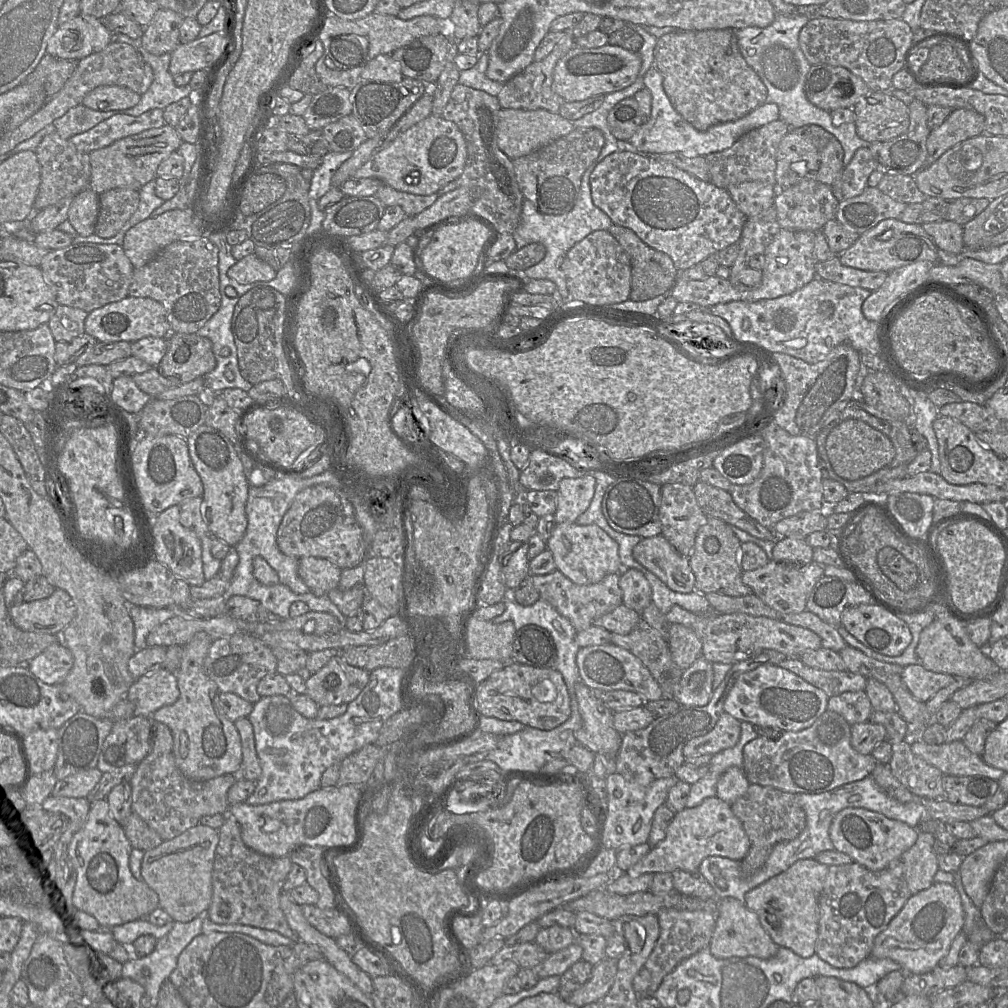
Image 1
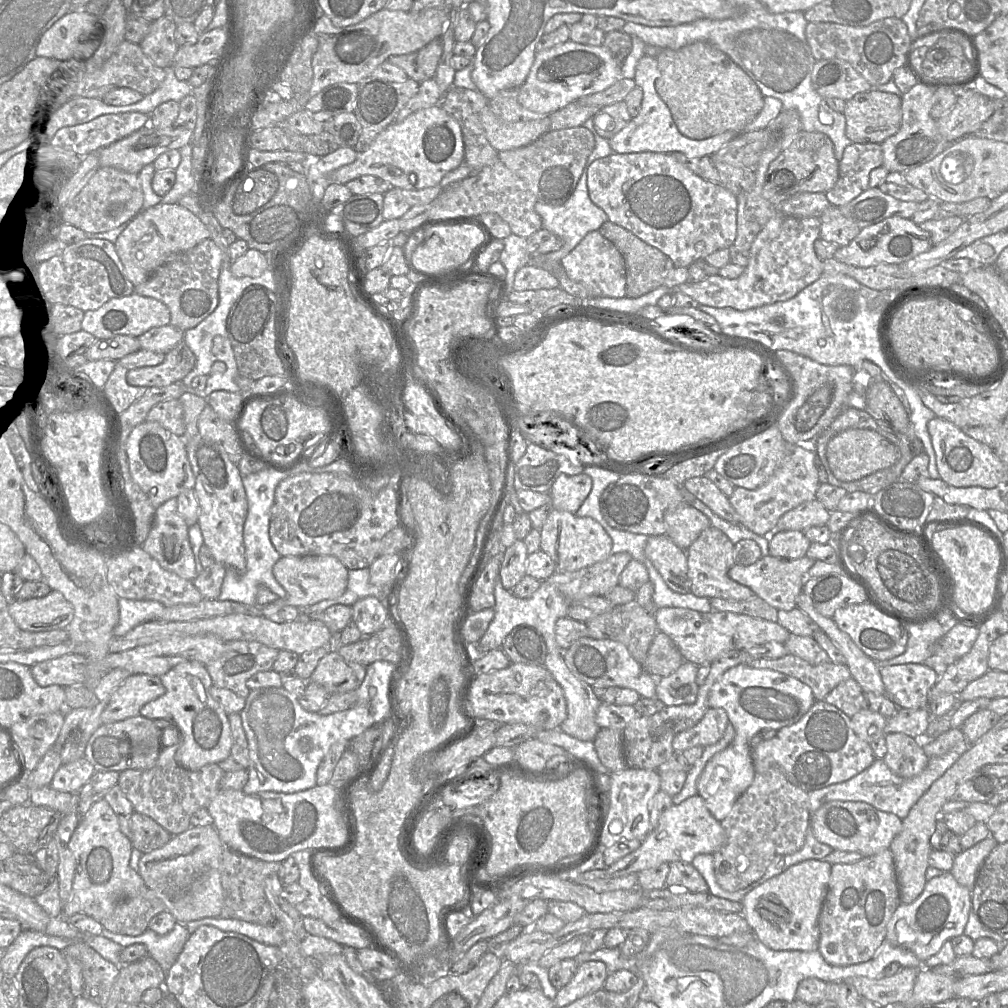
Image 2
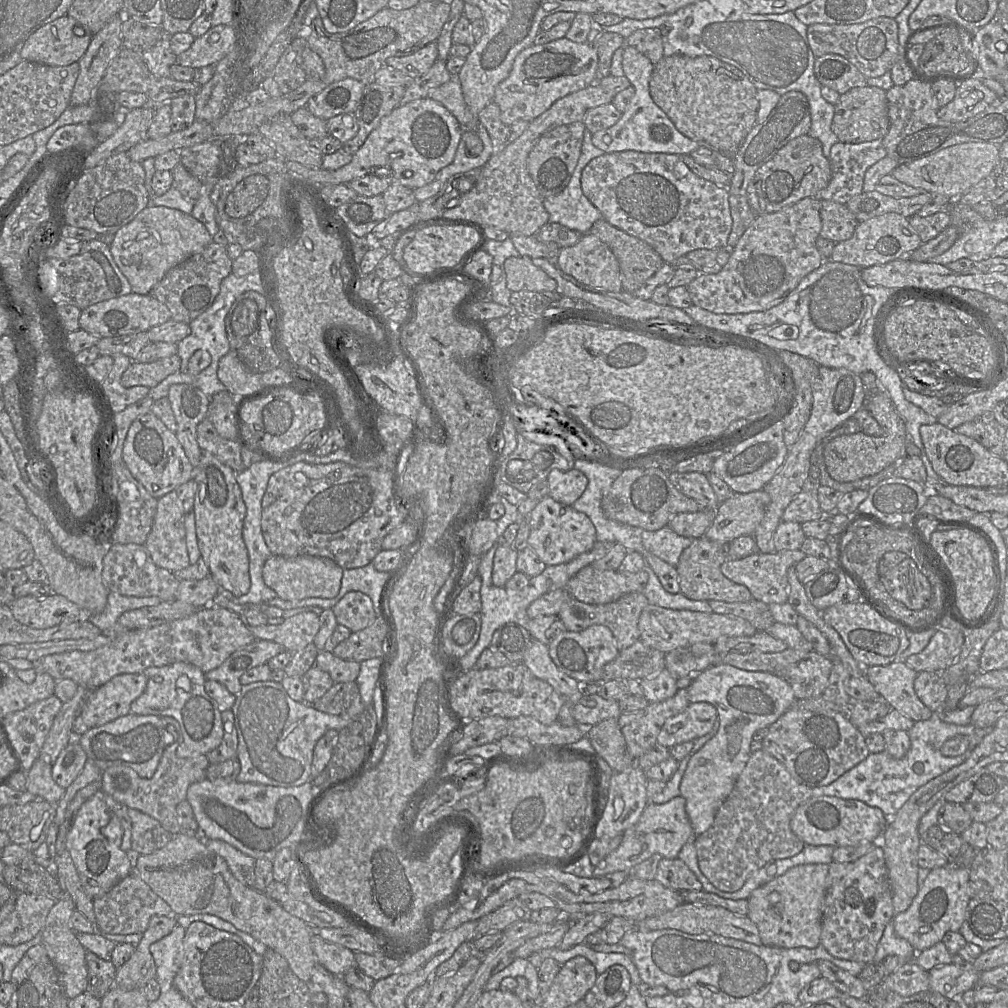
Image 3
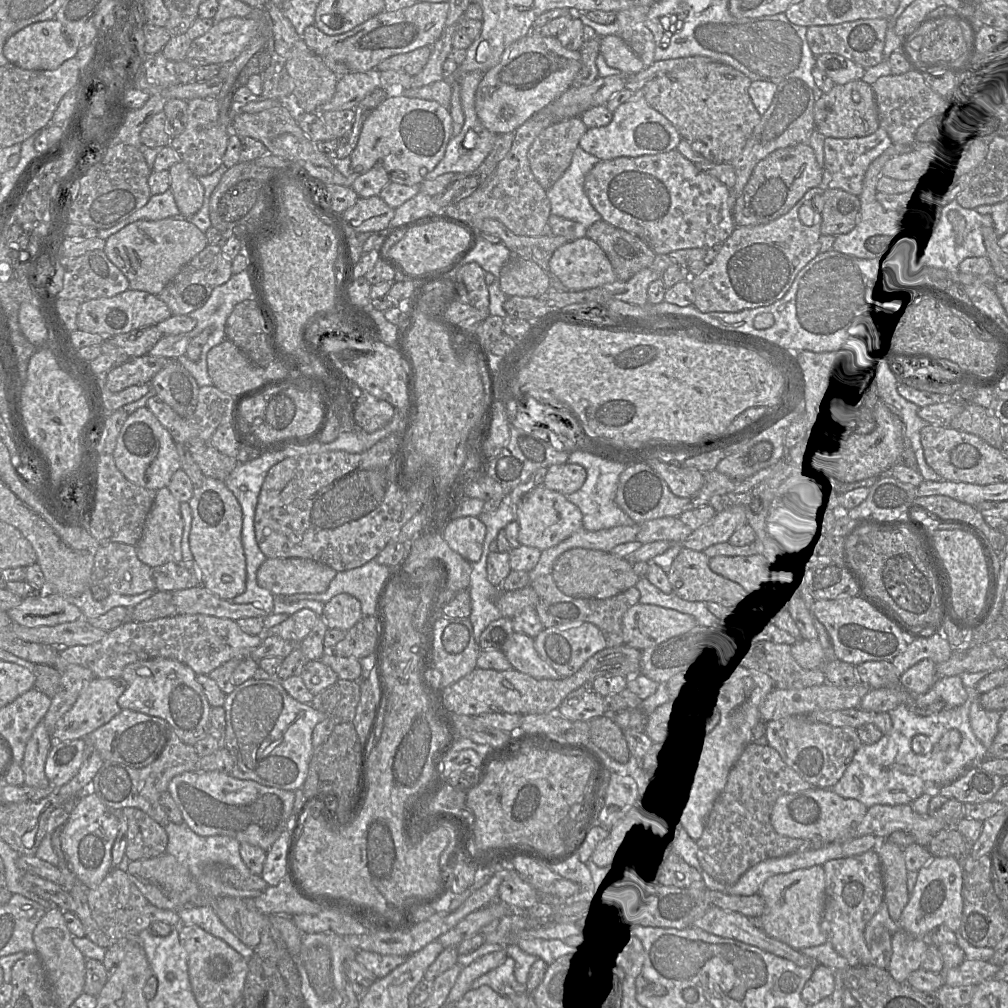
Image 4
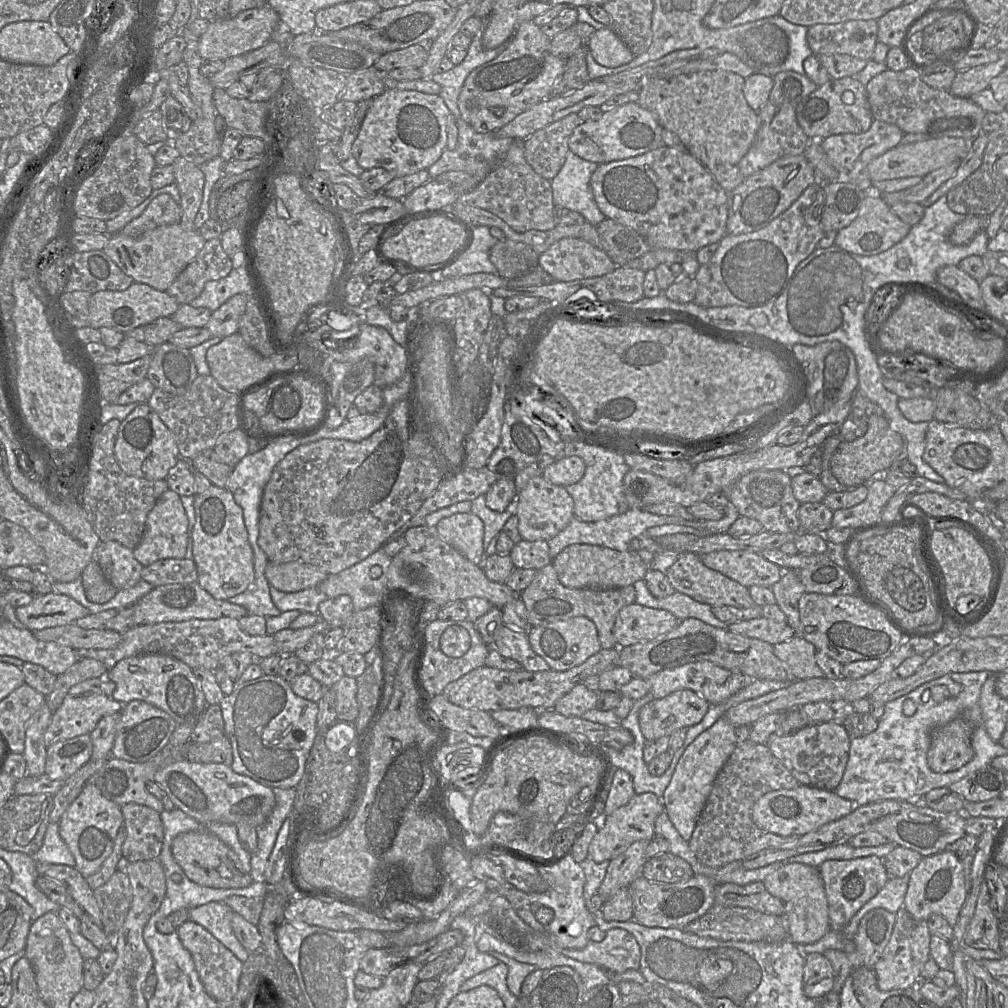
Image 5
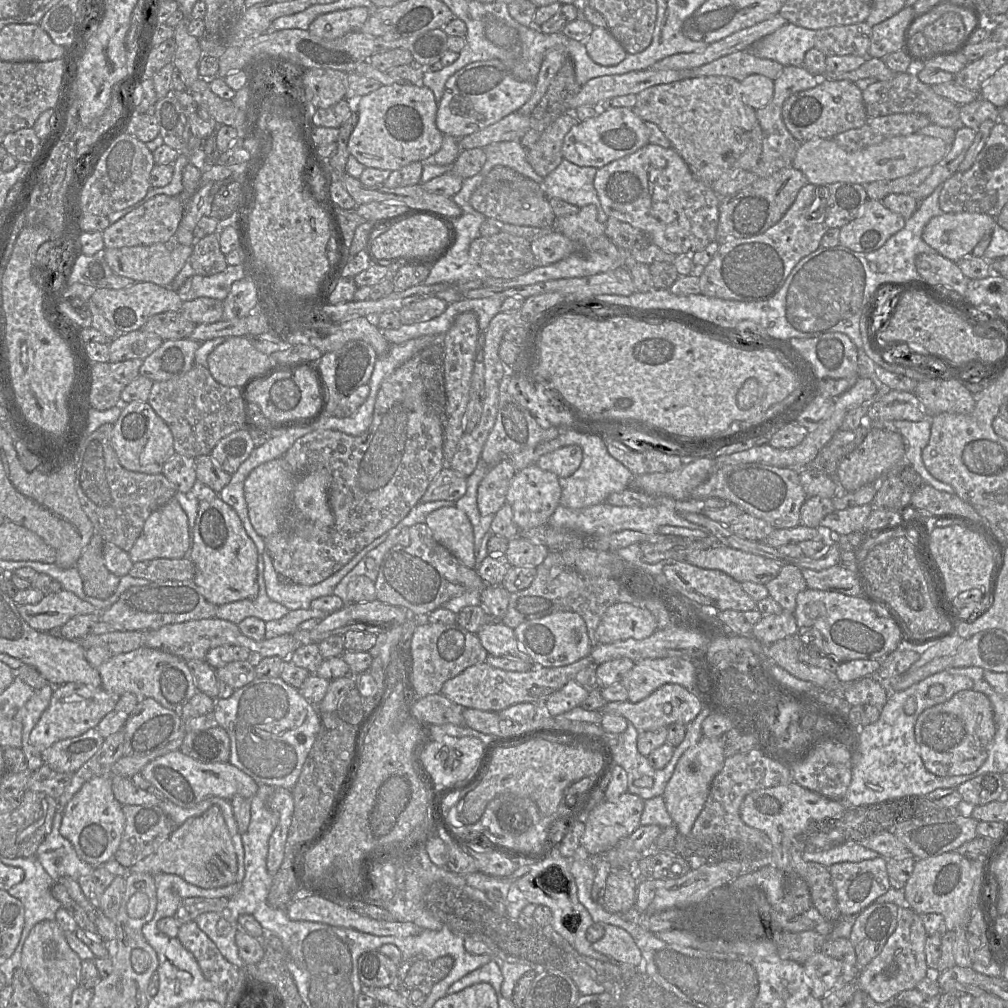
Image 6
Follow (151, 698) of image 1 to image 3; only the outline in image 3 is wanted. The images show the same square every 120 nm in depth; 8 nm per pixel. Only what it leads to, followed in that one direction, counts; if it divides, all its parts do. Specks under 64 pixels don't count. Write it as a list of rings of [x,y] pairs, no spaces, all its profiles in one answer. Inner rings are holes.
[[[143,672],[125,673],[116,675],[107,683],[90,690],[74,720],[74,737],[130,713],[131,703],[144,692],[146,685],[147,677]]]

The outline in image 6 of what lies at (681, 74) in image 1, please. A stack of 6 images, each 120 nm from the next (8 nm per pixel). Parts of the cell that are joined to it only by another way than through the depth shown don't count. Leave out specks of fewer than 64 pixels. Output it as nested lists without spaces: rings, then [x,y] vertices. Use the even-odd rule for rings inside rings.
[[[699,76],[646,88],[637,94],[632,110],[645,122],[655,123],[694,177],[708,185],[738,171],[751,171],[762,153],[756,110],[744,101],[741,83],[728,76]]]

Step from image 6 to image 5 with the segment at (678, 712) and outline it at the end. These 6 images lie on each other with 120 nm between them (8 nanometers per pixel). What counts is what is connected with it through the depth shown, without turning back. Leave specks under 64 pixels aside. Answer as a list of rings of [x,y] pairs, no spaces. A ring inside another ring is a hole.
[[[688,689],[653,699],[640,709],[638,721],[641,733],[646,741],[669,737],[677,729],[698,724],[709,707],[704,698]]]

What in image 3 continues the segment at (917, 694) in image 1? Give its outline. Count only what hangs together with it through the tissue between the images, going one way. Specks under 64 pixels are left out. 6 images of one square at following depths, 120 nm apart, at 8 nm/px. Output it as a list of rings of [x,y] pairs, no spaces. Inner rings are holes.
[[[905,662],[866,667],[864,675],[891,709],[914,722],[926,721],[933,716],[934,713],[915,693],[913,684],[918,673],[909,668]]]

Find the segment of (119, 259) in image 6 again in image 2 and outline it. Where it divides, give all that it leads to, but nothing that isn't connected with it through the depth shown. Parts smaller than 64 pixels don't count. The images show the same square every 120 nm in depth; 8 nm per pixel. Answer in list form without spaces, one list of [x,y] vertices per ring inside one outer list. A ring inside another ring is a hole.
[[[159,203],[140,211],[119,235],[114,246],[128,279],[134,286],[138,286],[172,257],[194,248],[208,238],[210,232],[198,216],[178,203]]]

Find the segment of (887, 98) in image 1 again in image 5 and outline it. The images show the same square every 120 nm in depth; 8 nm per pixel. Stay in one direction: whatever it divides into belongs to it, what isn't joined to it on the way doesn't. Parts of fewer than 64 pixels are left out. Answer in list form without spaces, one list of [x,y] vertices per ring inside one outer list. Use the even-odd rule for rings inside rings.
[[[851,76],[829,79],[818,86],[797,106],[796,119],[804,133],[817,141],[837,134],[866,132],[874,120],[865,85]]]

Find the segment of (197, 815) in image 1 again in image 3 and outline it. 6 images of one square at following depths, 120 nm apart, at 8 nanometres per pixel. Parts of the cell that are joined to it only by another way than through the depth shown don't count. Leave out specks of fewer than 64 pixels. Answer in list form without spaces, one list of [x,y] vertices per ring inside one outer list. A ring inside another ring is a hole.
[[[166,737],[166,745],[160,761],[155,769],[154,774],[149,778],[141,777],[135,770],[128,766],[116,765],[102,770],[100,775],[101,791],[110,795],[116,801],[123,803],[129,808],[137,809],[153,817],[168,831],[171,835],[176,835],[183,831],[176,812],[177,805],[186,800],[189,786],[195,782],[206,778],[206,770],[210,764],[206,755],[197,755],[189,758],[180,758],[176,755],[176,748],[179,740],[170,740]]]

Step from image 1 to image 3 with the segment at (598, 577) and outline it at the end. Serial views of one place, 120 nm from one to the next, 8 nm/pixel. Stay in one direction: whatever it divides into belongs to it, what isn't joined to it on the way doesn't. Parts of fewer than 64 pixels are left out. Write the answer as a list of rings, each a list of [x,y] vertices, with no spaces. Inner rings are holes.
[[[549,495],[538,502],[528,515],[530,535],[528,546],[548,565],[567,563],[590,551],[597,542],[596,529],[590,518],[582,512],[555,501]]]

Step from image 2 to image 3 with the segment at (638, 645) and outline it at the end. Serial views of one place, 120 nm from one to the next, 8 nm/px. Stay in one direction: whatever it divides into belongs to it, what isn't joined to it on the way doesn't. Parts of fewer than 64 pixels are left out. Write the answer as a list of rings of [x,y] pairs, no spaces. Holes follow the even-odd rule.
[[[632,592],[607,604],[588,604],[573,597],[563,605],[558,613],[558,618],[563,622],[567,631],[582,631],[592,625],[608,627],[615,640],[617,648],[624,650],[639,640],[638,620],[642,610],[649,604],[643,592]]]

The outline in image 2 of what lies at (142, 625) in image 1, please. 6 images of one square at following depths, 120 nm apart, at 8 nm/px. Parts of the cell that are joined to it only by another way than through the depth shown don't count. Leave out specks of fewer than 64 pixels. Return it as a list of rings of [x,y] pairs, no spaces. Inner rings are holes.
[[[119,598],[119,622],[113,630],[114,636],[124,636],[141,623],[159,620],[165,606],[153,600],[131,600]]]

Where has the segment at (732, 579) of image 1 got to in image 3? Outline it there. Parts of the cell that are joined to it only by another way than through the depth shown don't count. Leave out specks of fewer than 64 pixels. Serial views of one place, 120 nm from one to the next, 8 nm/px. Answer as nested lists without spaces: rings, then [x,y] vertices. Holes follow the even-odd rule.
[[[705,536],[694,539],[680,555],[676,566],[680,592],[692,600],[720,600],[724,602],[749,602],[753,596],[749,589],[728,579],[720,569],[728,558],[727,545],[712,541]]]

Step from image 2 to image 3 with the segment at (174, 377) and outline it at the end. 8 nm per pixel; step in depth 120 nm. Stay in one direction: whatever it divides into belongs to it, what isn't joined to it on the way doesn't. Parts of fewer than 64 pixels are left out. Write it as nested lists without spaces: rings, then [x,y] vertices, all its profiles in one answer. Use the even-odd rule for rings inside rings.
[[[172,355],[151,363],[132,361],[121,376],[121,385],[125,388],[145,386],[153,388],[166,377],[180,370],[180,357]]]

